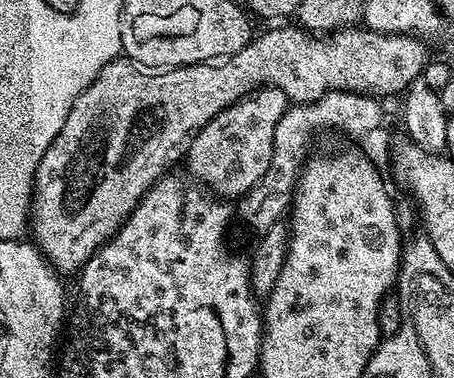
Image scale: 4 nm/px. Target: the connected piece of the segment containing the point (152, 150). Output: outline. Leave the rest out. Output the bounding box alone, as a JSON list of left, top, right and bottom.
[32,24,428,276]

